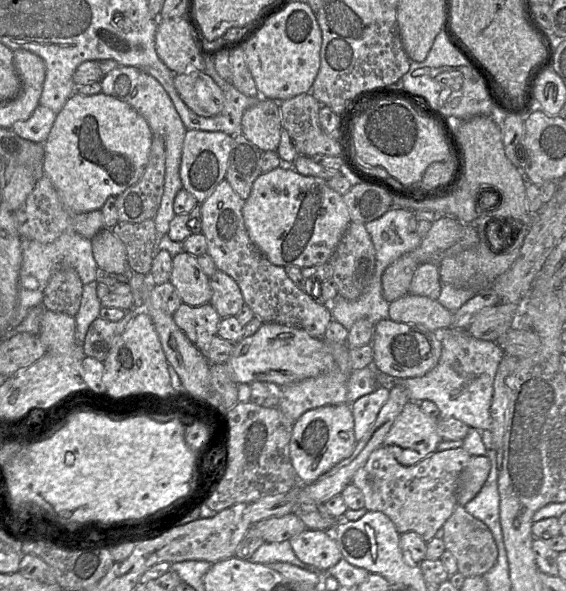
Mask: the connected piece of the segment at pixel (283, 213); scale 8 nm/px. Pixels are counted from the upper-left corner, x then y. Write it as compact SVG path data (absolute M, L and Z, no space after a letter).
M280 167L262 173L254 181L242 209L244 223L251 241L274 265L306 268L329 262L351 218L343 196L331 189L326 181L319 177L303 176L293 168Z

